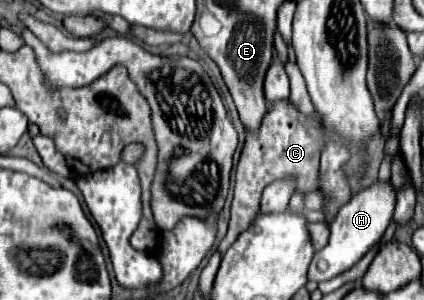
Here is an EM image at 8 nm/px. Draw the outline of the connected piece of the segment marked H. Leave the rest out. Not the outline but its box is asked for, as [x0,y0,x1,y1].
[307,179,397,283]

